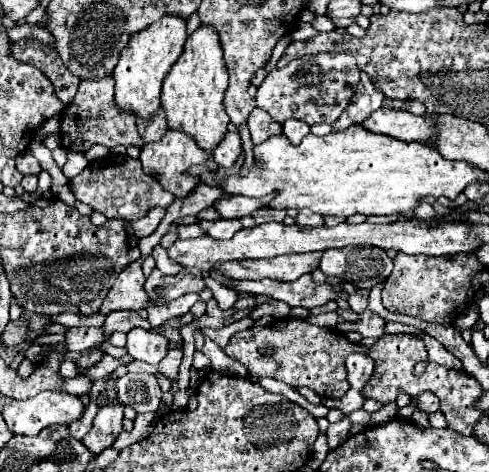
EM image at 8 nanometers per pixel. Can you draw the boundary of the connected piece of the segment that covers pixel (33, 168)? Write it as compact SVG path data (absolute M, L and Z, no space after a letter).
M23 153L19 159L17 159L17 169L23 173L23 175L31 175L31 173L39 173L41 171L41 165L39 165L39 161L33 157L33 155L29 155L29 153Z

